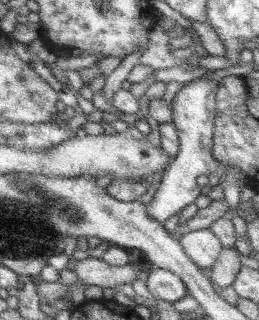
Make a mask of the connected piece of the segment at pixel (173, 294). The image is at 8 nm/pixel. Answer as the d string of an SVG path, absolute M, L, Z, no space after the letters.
M155 267L148 274L147 288L150 297L175 303L187 295L184 281L173 272Z

